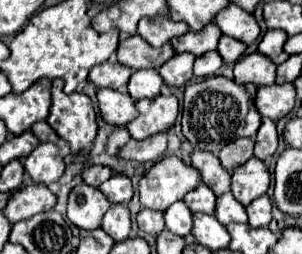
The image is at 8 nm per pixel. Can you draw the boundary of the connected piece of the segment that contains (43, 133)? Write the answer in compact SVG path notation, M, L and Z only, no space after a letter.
M42 120L42 122L36 122L34 126L32 126L32 132L38 136L38 140L40 142L58 142L60 138L58 138L58 134L48 126L48 122L46 120Z

